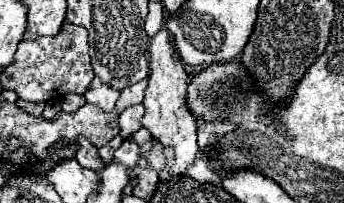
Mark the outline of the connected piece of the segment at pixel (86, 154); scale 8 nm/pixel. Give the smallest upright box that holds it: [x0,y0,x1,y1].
[75,139,107,173]

